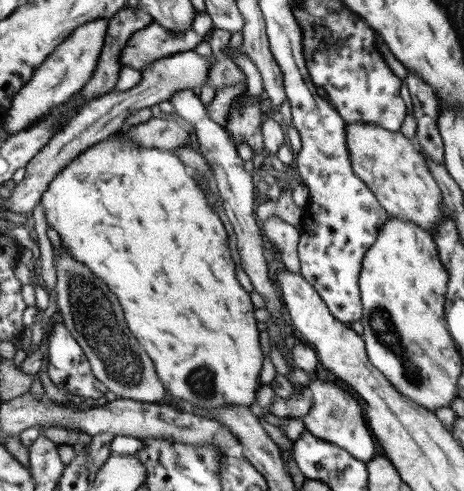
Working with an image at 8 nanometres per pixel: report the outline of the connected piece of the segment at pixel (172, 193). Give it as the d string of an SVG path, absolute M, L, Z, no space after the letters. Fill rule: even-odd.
M115 133L109 139L91 146L65 166L50 182L41 203L48 225L59 234L68 253L75 260L86 264L97 277L105 280L105 283L113 288L114 294L122 303L131 332L153 360L159 378L168 389L169 395L192 402L195 408L201 408L201 410L227 408L227 405L255 408L255 398L260 387L259 374L263 368L269 366L268 357L263 356L261 352L261 334L259 334L259 322L255 318L255 306L251 302L249 292L243 290L243 286L237 280L237 272L235 272L237 268L229 250L229 234L225 230L225 224L215 214L214 206L208 196L199 187L198 180L177 153L160 148L145 148L137 143L130 143L125 137Z

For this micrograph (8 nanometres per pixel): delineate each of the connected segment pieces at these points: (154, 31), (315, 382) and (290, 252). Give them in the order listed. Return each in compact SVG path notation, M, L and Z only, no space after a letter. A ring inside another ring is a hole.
M196 11L194 26L188 32L171 32L154 20L147 28L137 31L127 41L127 46L122 50L120 63L122 66L130 66L142 72L150 62L197 48L201 42L208 40L214 27L211 15L207 11L205 13Z
M312 377L306 388L310 392L311 408L303 418L300 418L305 429L313 436L346 450L353 458L361 462L371 460L373 453L377 453L374 438L370 434L366 420L362 417L357 401L331 381Z
M277 215L271 216L269 220L264 221L263 229L266 238L277 246L279 254L283 256L283 264L291 272L299 274L300 266L296 253L299 229L295 228L293 224L289 224L289 222L285 222Z

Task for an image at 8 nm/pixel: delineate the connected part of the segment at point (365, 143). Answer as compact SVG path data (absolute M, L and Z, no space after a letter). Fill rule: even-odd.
M354 122L346 124L346 147L353 171L374 194L389 217L410 220L431 236L446 215L439 187L428 171L424 158L404 134L377 126Z

